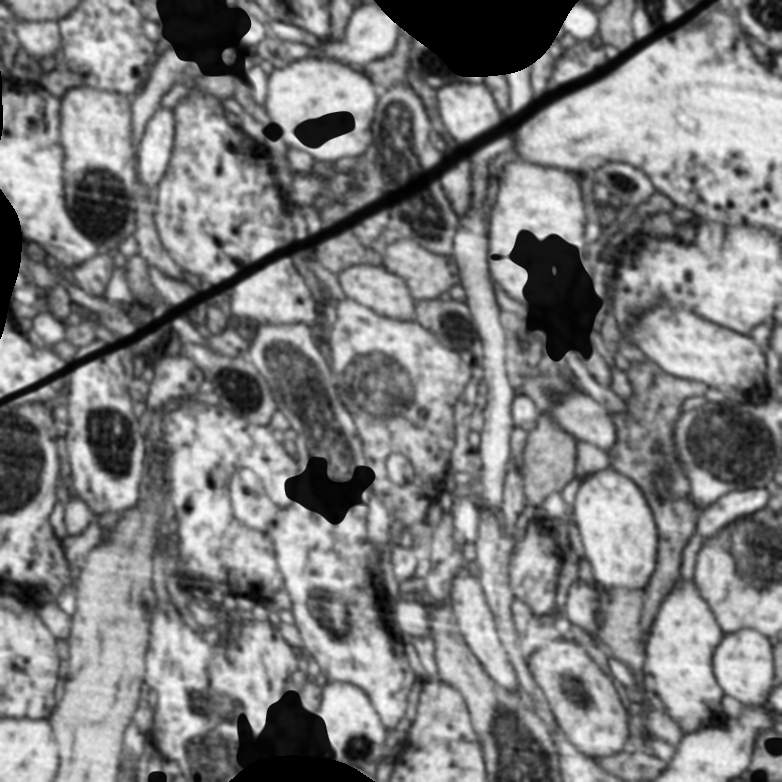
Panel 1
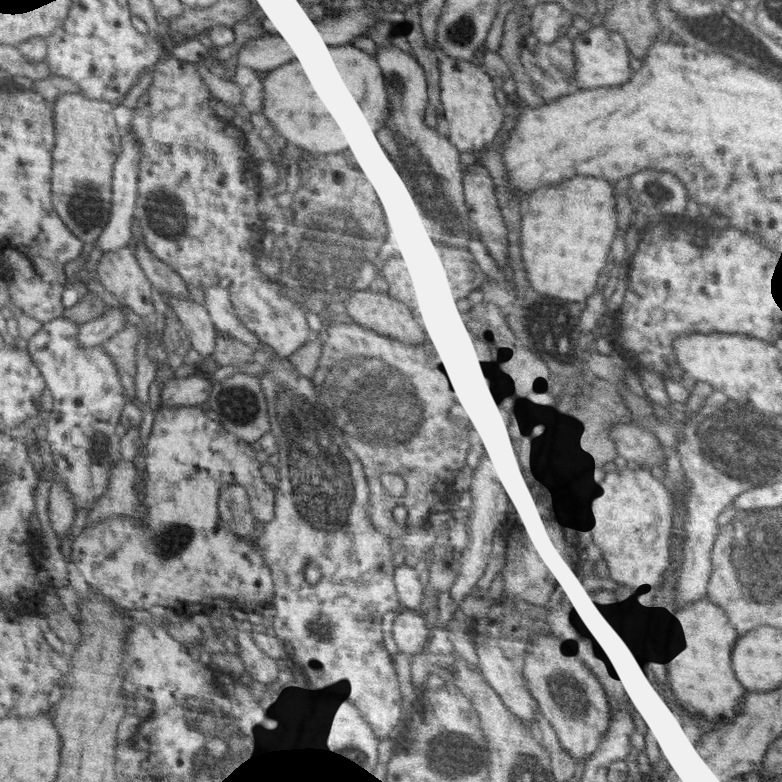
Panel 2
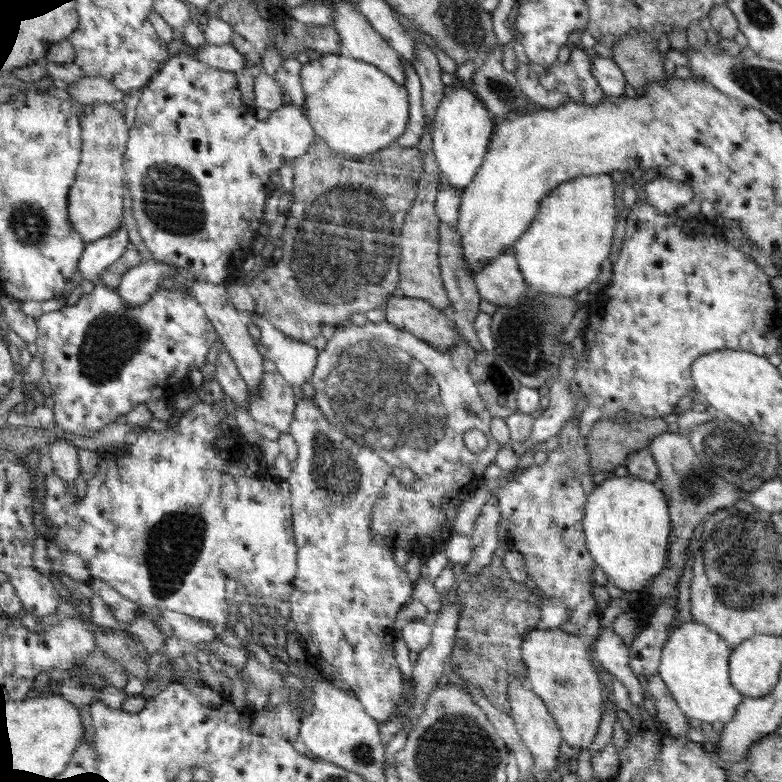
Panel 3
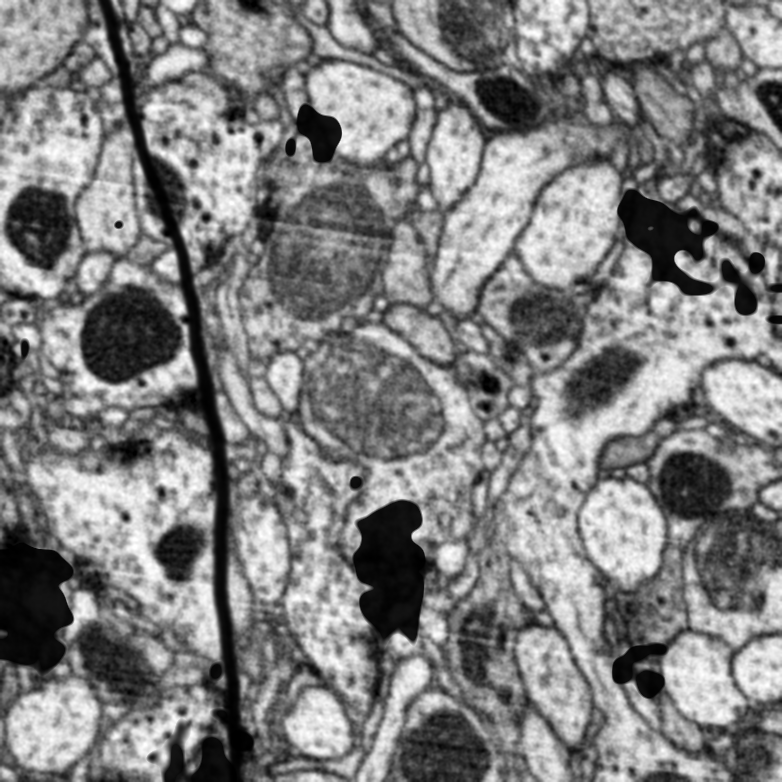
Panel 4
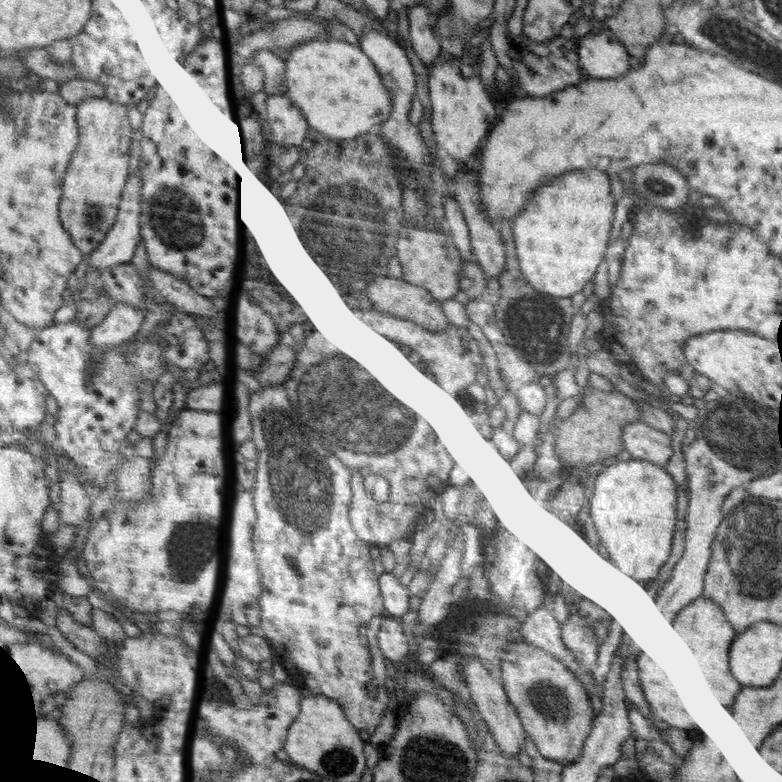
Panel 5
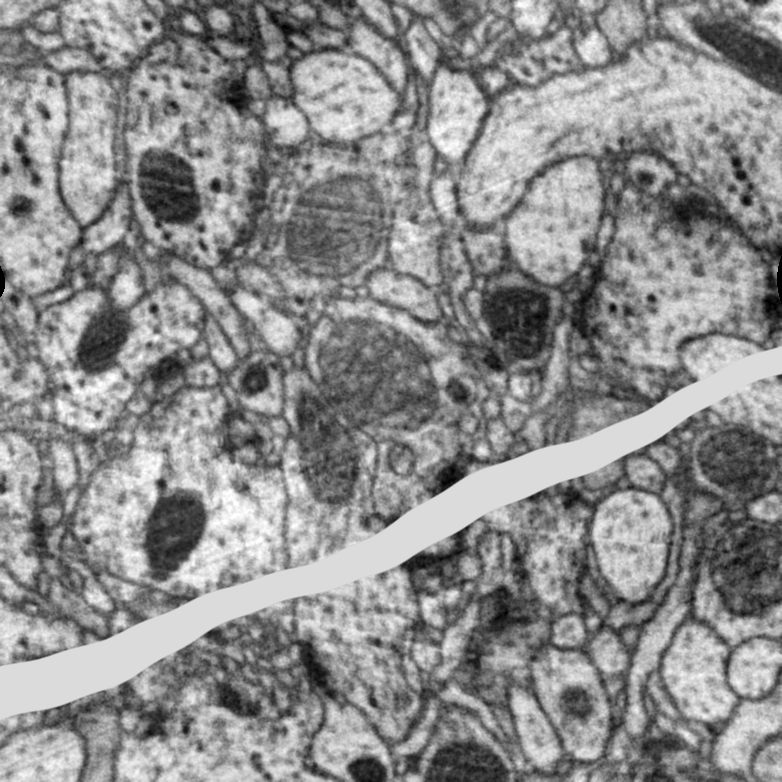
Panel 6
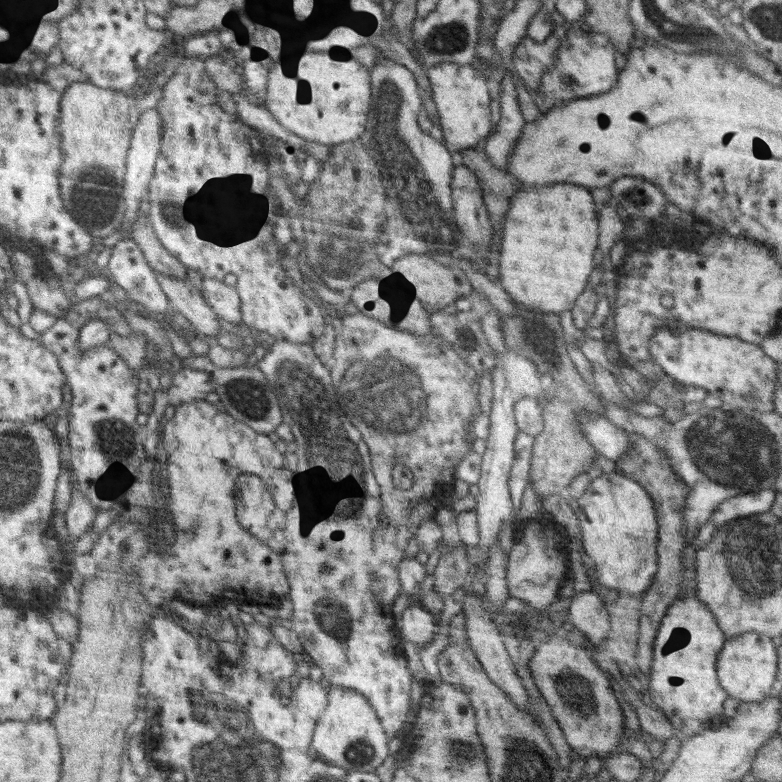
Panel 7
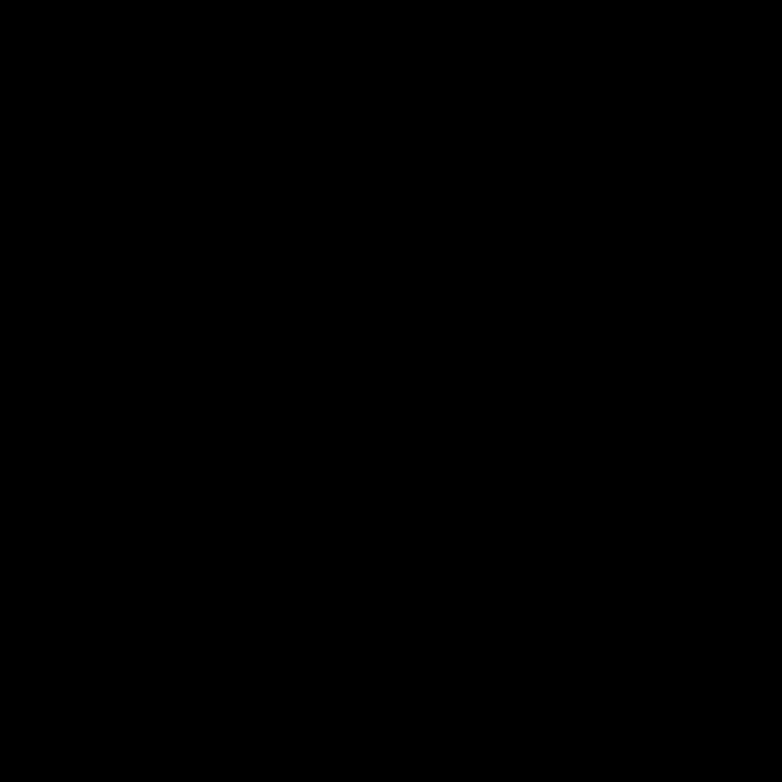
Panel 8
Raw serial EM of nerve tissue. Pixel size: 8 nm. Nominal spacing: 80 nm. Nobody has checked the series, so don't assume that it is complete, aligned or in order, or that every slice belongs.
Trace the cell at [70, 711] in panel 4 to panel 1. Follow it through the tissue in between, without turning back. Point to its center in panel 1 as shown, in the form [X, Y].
[10, 765]

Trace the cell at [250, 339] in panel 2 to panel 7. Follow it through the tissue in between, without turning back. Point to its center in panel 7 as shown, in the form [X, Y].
[223, 298]

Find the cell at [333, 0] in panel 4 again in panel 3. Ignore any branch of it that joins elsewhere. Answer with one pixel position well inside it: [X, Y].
[357, 33]

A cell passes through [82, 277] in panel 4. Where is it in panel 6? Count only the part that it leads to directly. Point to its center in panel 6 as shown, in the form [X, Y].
[107, 233]

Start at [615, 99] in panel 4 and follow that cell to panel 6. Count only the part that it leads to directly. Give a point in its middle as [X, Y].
[591, 44]

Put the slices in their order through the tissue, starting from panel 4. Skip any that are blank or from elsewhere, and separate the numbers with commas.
4, 3, 6, 5, 2, 7, 1

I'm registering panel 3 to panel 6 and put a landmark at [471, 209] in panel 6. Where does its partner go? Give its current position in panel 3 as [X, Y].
[479, 228]

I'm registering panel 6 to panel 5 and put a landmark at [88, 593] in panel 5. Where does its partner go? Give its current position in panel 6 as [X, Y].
[81, 565]

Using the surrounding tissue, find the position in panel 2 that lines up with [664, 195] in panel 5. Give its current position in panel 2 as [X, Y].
[669, 200]

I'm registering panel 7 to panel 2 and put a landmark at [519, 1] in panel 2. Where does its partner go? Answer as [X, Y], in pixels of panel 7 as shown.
[512, 5]

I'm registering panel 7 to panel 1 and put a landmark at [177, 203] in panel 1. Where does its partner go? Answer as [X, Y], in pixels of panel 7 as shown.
[170, 191]

